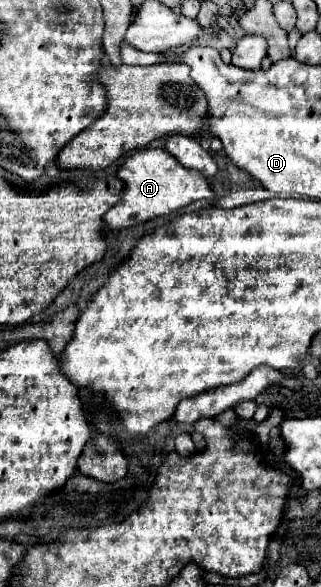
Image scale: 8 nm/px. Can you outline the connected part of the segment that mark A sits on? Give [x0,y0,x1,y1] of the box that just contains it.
[104,148,216,230]

